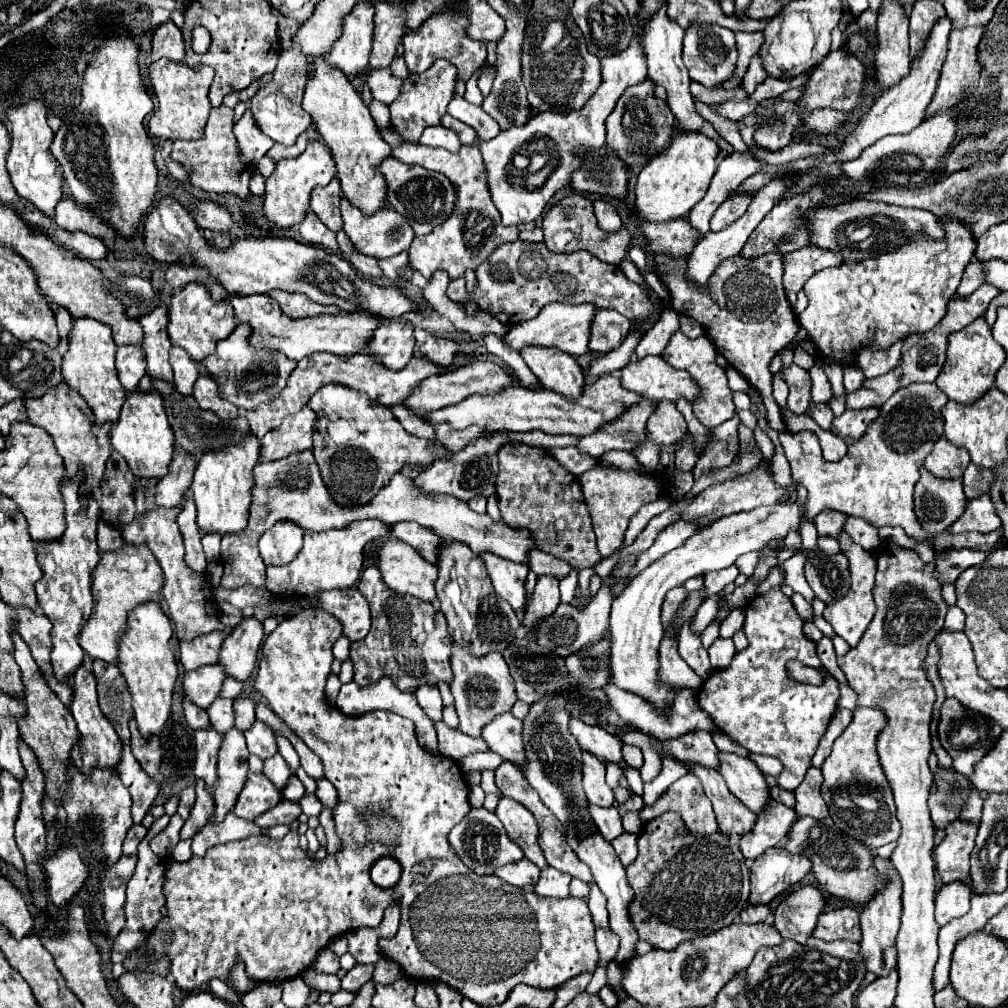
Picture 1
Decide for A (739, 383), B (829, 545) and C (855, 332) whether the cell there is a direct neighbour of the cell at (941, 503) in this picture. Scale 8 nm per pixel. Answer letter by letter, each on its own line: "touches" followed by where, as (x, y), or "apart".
A: apart
B: apart
C: apart

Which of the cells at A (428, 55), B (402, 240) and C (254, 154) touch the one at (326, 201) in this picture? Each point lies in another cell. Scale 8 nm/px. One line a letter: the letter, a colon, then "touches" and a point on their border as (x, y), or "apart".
A: apart
B: touches (340, 214)
C: apart

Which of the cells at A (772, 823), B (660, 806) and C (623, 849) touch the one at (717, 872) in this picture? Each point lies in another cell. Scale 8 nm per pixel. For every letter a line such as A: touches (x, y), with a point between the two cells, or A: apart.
A: touches (741, 849)
B: touches (682, 823)
C: touches (637, 852)

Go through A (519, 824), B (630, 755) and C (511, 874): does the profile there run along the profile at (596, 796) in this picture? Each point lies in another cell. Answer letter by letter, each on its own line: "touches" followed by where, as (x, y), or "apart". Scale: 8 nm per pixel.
A: apart
B: apart
C: apart

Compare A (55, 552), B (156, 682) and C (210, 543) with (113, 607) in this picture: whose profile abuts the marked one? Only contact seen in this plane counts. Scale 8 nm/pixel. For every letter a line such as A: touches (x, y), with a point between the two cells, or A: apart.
A: touches (92, 608)
B: touches (127, 625)
C: apart

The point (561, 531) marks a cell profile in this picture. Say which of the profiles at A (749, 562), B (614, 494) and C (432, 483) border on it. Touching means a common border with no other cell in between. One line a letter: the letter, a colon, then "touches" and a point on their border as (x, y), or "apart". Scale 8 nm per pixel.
A: apart
B: touches (590, 518)
C: touches (498, 466)

